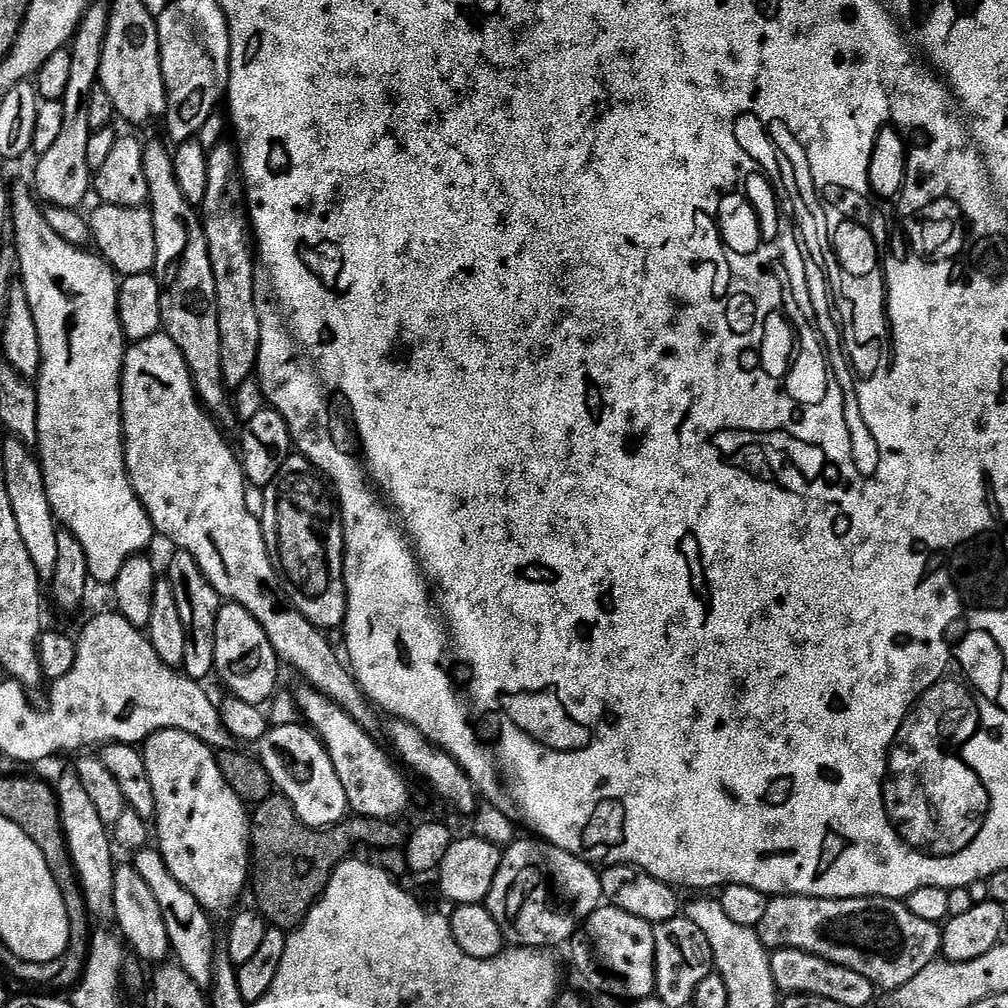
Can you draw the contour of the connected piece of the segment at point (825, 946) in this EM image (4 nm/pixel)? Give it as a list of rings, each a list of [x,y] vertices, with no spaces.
[[[778,896],[769,899],[766,918],[762,918],[758,935],[765,949],[793,948],[806,954],[814,954],[823,960],[834,962],[862,974],[877,989],[895,990],[906,986],[926,966],[941,955],[944,934],[939,924],[922,922],[910,914],[907,903],[889,900],[882,896],[855,896],[845,900],[817,900],[814,896]]]

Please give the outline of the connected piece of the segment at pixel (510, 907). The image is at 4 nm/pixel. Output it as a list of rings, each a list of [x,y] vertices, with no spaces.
[[[523,838],[517,839],[515,842],[507,845],[503,849],[500,857],[500,866],[498,868],[498,874],[494,876],[494,886],[490,888],[490,894],[488,895],[486,906],[490,910],[490,914],[494,914],[494,922],[498,922],[498,930],[502,930],[505,941],[509,945],[517,948],[534,948],[537,950],[552,950],[555,944],[571,941],[572,937],[576,935],[581,924],[593,915],[597,911],[596,907],[602,904],[604,900],[604,890],[602,888],[602,882],[600,881],[600,872],[597,871],[593,865],[589,864],[586,860],[579,860],[574,854],[570,854],[566,850],[556,848],[554,845],[549,844],[539,838],[531,838],[532,840],[523,840]]]

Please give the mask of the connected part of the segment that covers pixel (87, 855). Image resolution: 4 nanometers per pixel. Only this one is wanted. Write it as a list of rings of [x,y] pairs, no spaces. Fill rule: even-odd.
[[[68,766],[68,769],[59,776],[54,791],[60,807],[60,820],[63,822],[64,836],[67,838],[72,864],[76,868],[77,879],[83,890],[89,915],[95,921],[96,919],[113,921],[116,916],[114,910],[116,862],[112,858],[114,846],[107,825],[98,817],[98,812],[90,800],[90,796],[86,794],[75,767]]]

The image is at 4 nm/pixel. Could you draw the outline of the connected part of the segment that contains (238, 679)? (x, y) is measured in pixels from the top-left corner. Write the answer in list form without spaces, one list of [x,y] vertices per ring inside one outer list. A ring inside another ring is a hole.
[[[231,602],[221,607],[216,623],[214,658],[215,675],[220,675],[221,682],[229,688],[227,691],[242,702],[264,706],[267,705],[268,699],[271,701],[277,695],[276,683],[280,680],[282,661],[277,656],[270,638],[266,638],[266,630],[262,630],[258,618],[254,618],[250,610]]]

